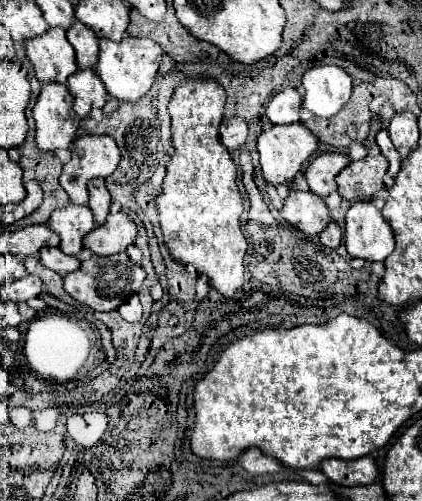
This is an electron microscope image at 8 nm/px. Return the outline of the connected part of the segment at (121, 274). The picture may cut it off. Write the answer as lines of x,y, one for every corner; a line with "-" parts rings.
125,252
113,256
91,256
89,260
81,262
81,268
77,272
65,276
65,292
77,302
91,306
93,310
109,312
129,300
141,288
143,280
145,270
133,264

